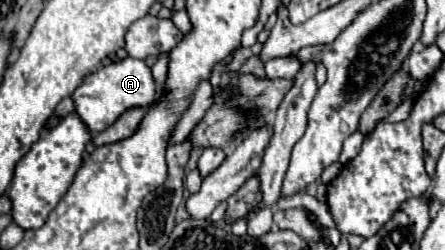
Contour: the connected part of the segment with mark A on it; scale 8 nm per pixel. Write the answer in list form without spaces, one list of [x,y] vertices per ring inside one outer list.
[[[123,58],[111,66],[105,66],[83,80],[83,84],[73,92],[75,110],[81,116],[81,120],[89,126],[93,134],[105,130],[111,126],[123,112],[131,108],[149,108],[155,106],[159,100],[159,84],[155,82],[151,70],[143,60],[135,58]]]

